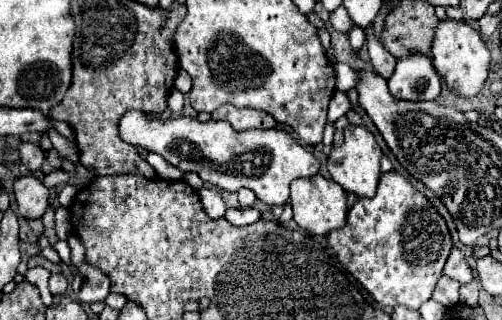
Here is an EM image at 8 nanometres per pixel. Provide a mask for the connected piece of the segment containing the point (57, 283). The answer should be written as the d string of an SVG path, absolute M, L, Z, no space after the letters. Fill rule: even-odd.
M56 273L50 277L50 293L52 295L64 295L66 291L66 277L62 273Z

